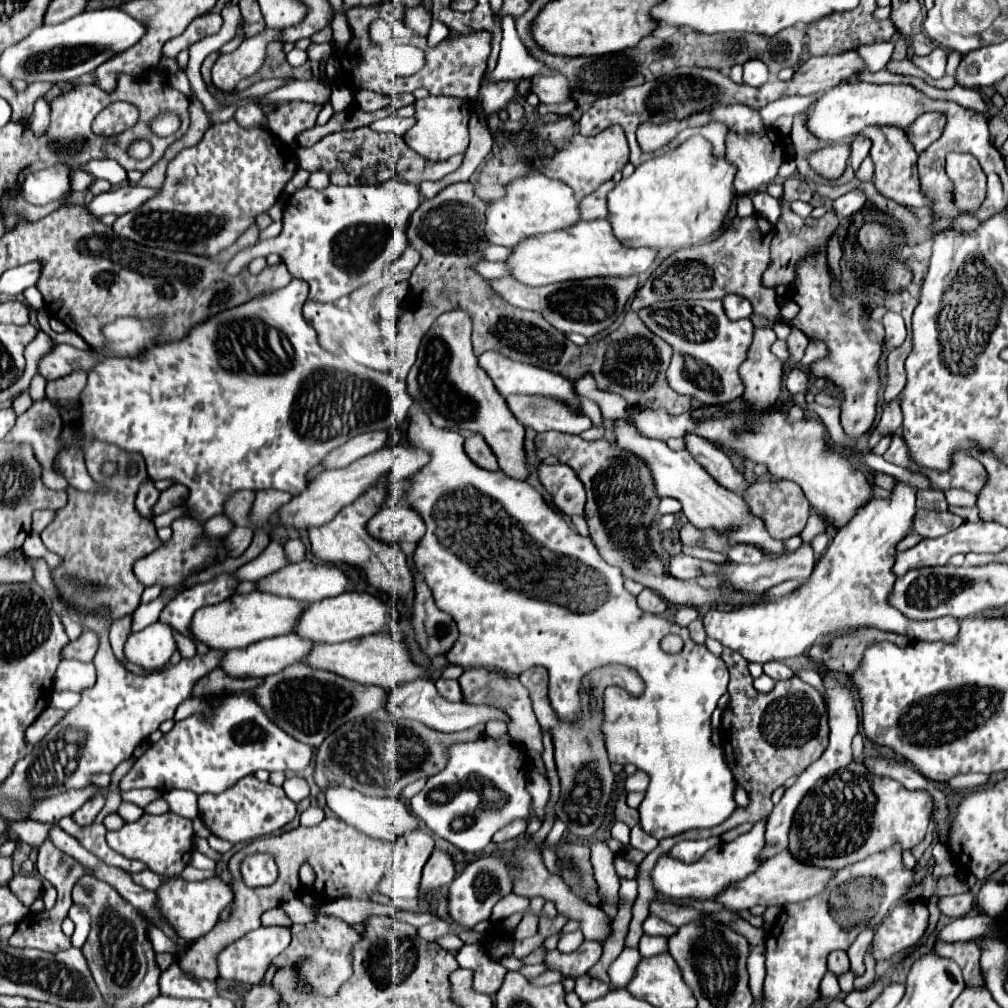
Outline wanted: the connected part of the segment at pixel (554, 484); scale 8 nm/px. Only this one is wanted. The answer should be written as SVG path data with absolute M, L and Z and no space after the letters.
M540 463L536 469L538 469L538 481L550 493L554 505L564 515L568 517L584 515L586 493L578 475L574 475L574 469L566 467L564 463L558 465Z

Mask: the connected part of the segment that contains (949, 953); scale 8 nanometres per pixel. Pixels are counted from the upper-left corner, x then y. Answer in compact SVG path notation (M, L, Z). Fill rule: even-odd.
M972 941L964 943L936 943L934 951L942 957L954 959L962 967L962 975L966 985L978 987L984 985L982 971L980 971L980 947Z

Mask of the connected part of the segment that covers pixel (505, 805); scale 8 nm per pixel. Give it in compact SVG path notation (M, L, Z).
M508 733L500 739L482 735L476 741L450 745L446 767L426 781L424 789L410 799L410 807L434 835L450 841L460 851L480 853L498 829L530 815L532 797L526 791L524 761L528 761L526 751Z

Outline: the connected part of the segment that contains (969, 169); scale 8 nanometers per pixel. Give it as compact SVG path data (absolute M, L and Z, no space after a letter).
M950 153L946 157L946 173L954 185L954 203L962 211L976 211L986 197L986 177L972 155Z

